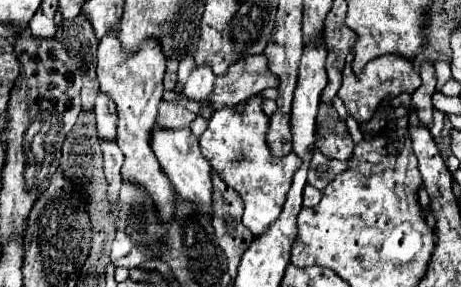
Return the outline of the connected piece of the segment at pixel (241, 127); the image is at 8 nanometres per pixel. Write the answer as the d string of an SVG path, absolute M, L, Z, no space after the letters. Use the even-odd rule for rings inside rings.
M252 95L244 101L244 109L232 105L214 111L212 119L208 121L208 129L200 137L202 155L210 161L220 179L242 197L244 201L242 223L252 231L254 237L266 233L270 223L278 219L282 203L286 201L286 193L292 187L294 171L298 171L302 165L302 157L296 155L294 151L286 153L284 157L272 155L266 141L270 117L262 111L262 103L264 97Z

